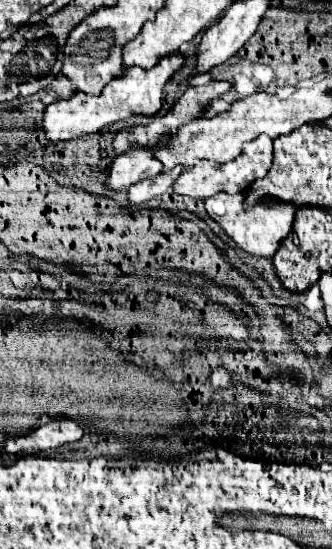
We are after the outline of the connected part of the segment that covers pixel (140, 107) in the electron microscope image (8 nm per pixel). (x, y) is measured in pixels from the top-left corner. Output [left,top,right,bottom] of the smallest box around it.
[41,54,183,144]

